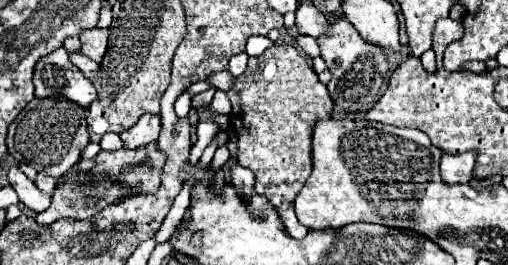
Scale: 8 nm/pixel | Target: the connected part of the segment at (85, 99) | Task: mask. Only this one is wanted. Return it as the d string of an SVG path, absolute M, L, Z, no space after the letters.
M64 47L40 59L40 65L36 63L34 85L36 97L66 97L84 109L98 101L96 87L70 63Z

